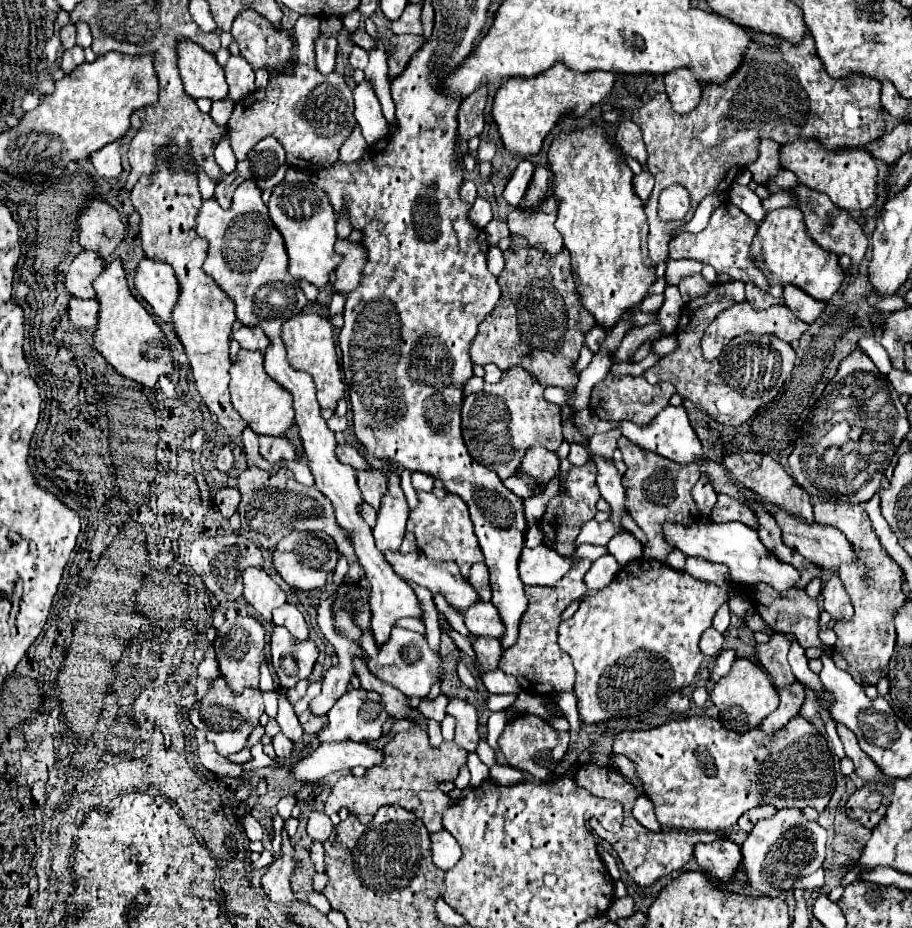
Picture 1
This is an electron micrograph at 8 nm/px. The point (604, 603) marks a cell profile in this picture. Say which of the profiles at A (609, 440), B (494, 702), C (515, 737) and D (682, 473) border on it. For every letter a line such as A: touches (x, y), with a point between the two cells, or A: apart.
A: apart
B: apart
C: apart
D: touches (654, 558)

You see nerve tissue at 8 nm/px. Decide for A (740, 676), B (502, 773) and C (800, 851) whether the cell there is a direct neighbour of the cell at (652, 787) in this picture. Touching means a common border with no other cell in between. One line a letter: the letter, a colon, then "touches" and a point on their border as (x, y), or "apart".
A: touches (734, 730)
B: apart
C: touches (790, 807)

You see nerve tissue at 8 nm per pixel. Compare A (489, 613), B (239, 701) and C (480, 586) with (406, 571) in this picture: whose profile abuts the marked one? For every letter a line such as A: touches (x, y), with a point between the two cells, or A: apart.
A: touches (470, 606)
B: apart
C: touches (473, 588)

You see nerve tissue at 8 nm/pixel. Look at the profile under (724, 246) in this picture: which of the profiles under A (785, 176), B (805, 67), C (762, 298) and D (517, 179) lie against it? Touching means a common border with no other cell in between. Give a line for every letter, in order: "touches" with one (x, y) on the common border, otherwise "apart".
A: apart
B: touches (667, 248)
C: touches (757, 286)
D: apart

